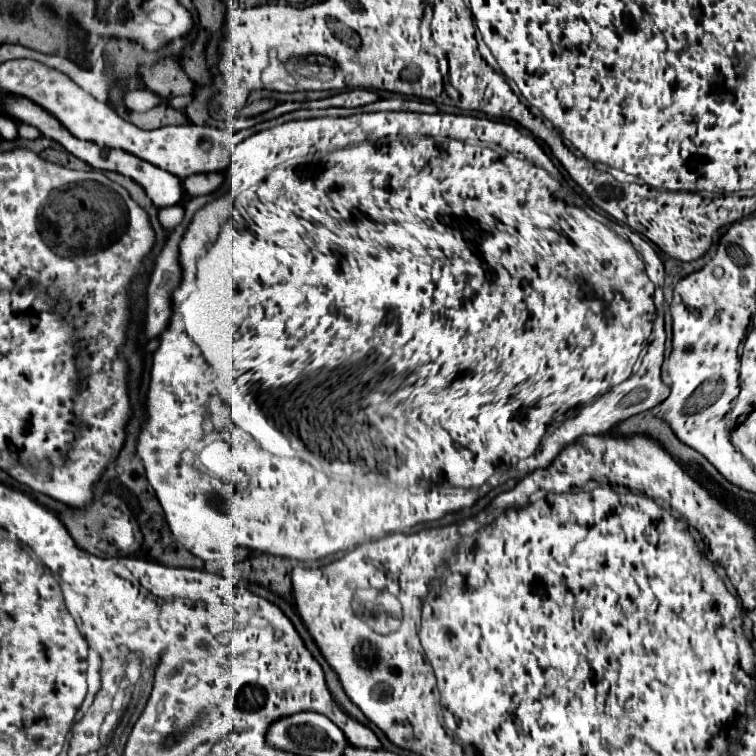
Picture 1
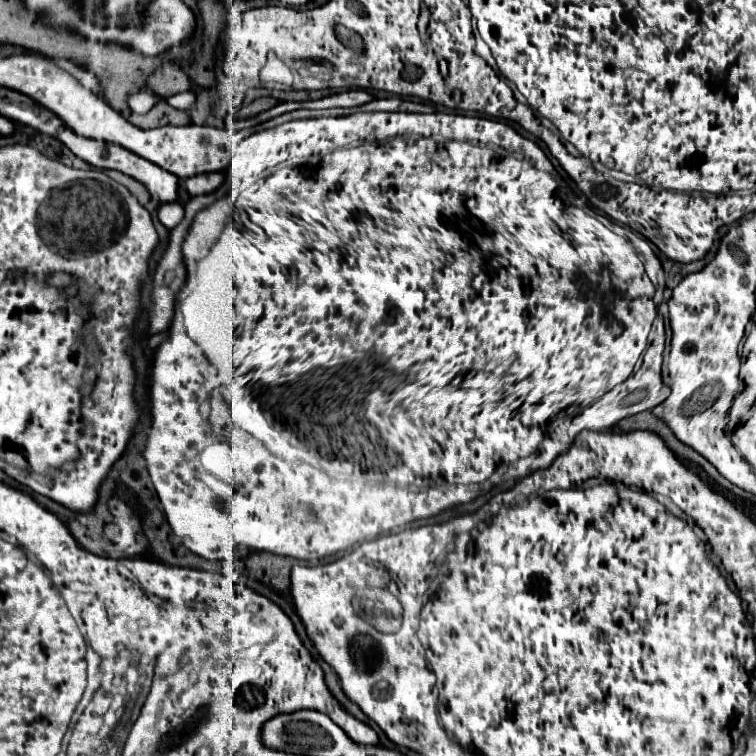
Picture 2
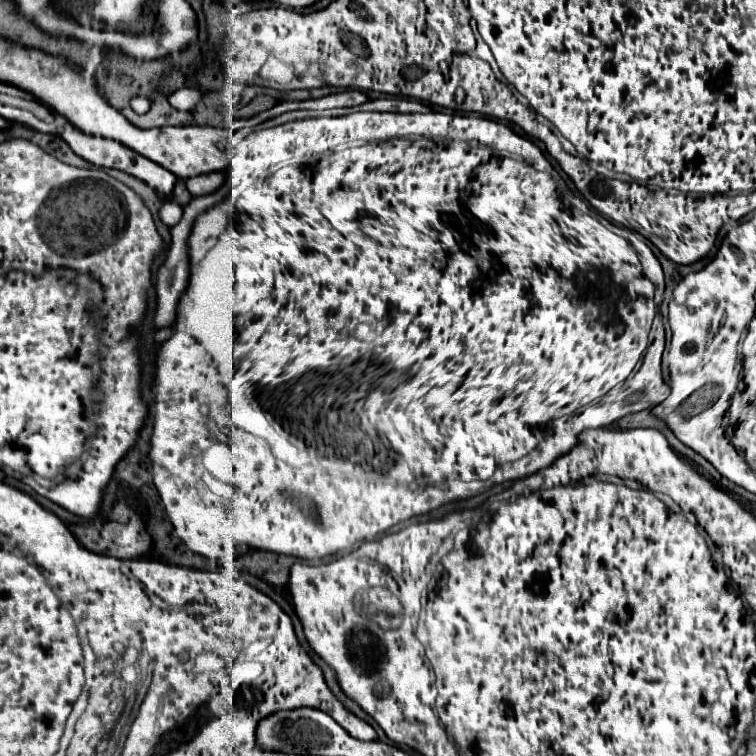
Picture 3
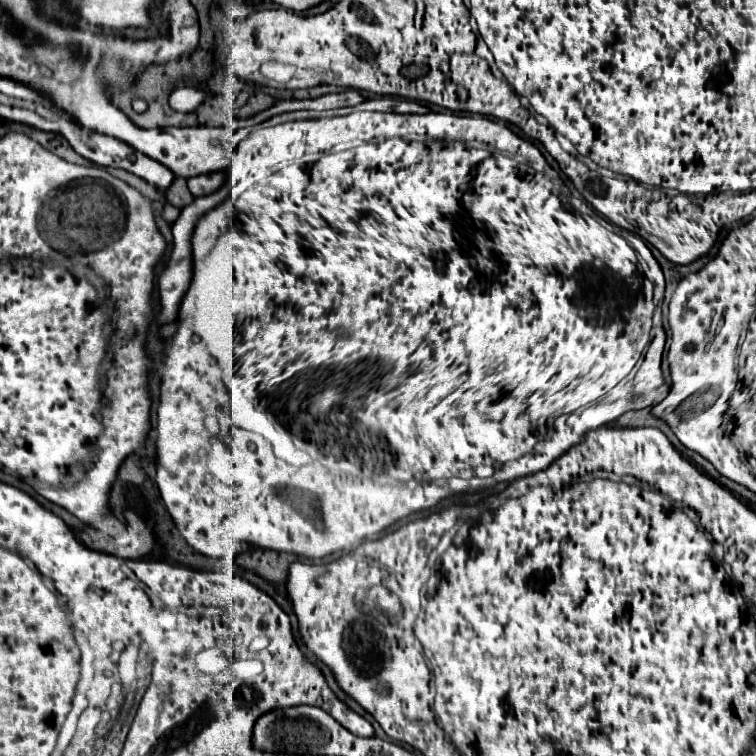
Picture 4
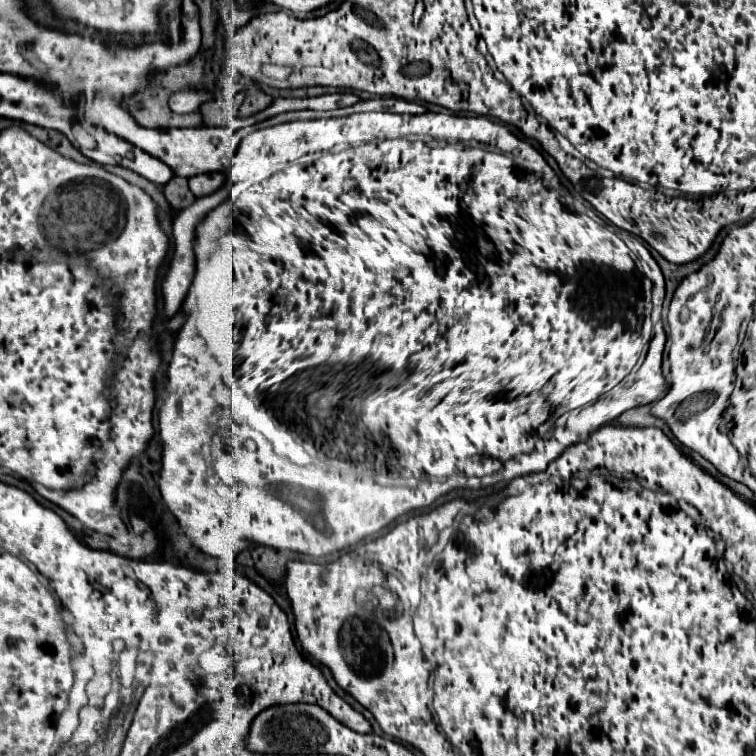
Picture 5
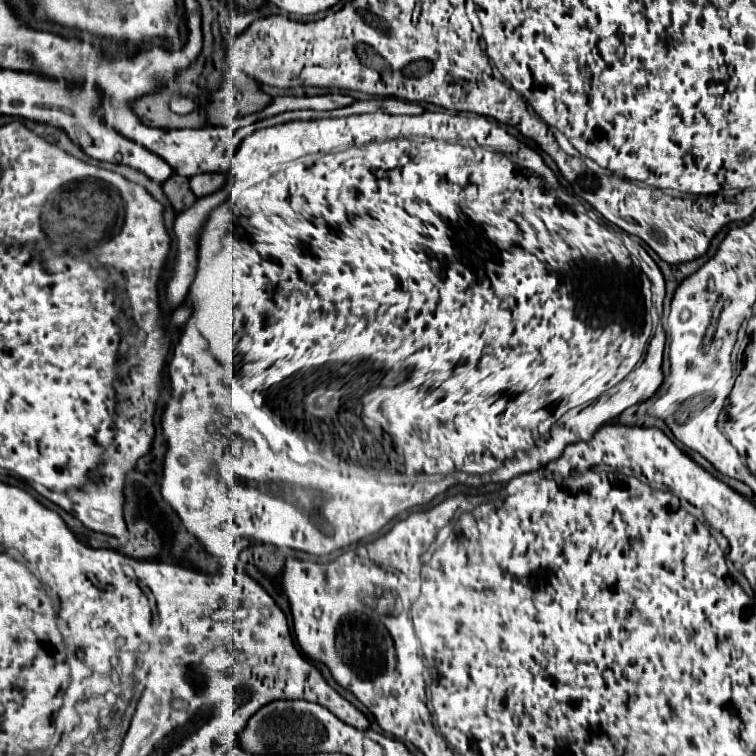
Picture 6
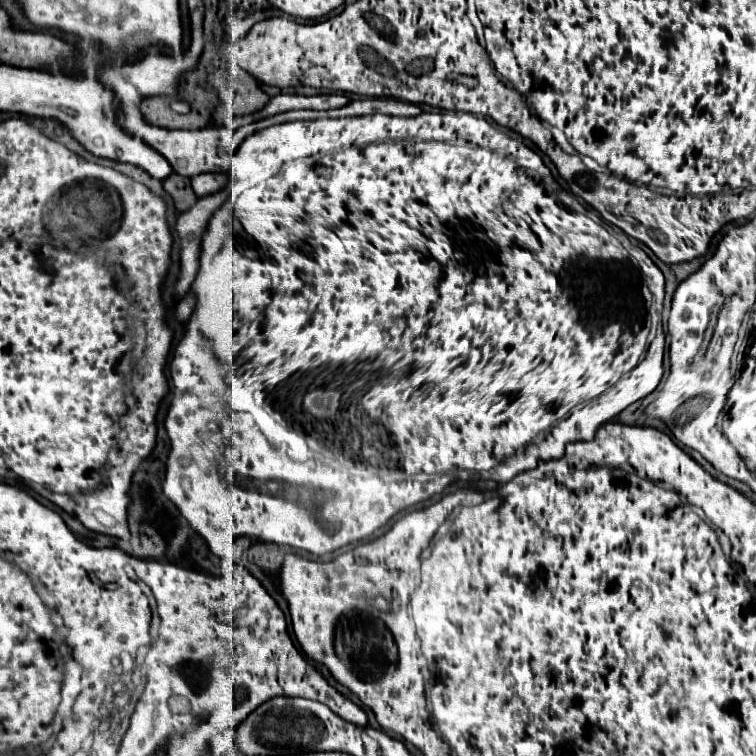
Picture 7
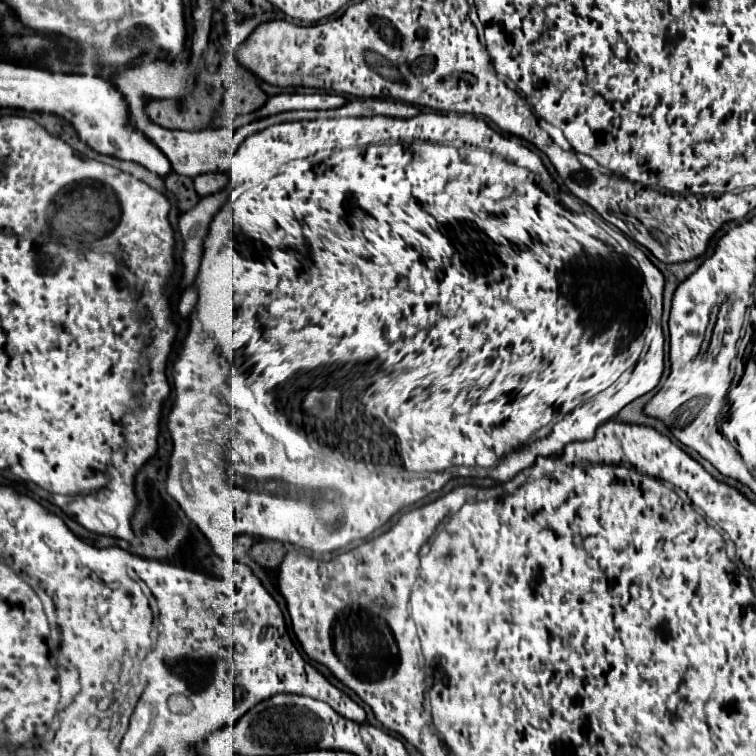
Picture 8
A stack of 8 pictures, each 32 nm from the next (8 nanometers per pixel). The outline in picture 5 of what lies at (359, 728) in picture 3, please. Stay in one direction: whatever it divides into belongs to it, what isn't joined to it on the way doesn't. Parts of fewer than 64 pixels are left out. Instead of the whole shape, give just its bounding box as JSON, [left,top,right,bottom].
[330,712,372,734]

